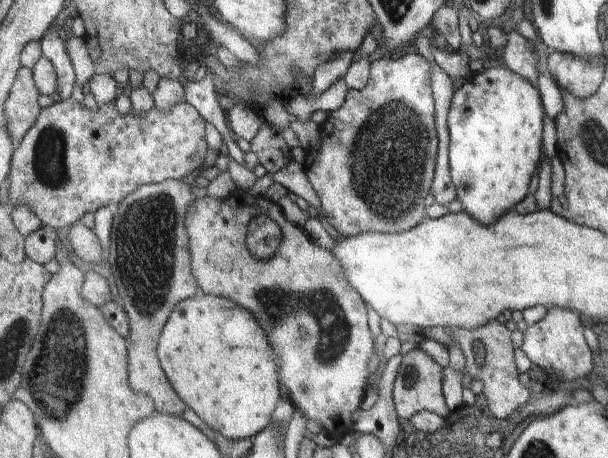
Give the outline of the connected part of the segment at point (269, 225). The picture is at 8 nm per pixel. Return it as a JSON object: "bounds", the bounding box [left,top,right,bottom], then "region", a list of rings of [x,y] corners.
{"bounds":[248,215,284,260],"region":[[[266,215],[253,218],[248,227],[248,250],[258,260],[271,260],[277,255],[284,240],[281,226]]]}

